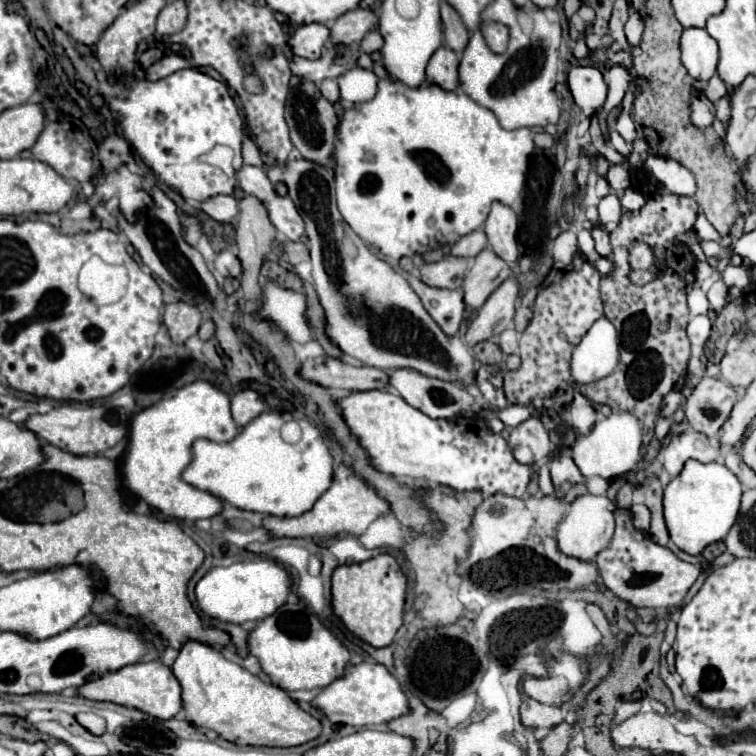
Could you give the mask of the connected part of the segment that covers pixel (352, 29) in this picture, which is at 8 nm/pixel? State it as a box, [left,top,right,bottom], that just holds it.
[330,8,378,46]

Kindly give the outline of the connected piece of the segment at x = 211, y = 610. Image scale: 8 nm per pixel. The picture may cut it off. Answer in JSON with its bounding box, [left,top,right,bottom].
[196,558,292,624]

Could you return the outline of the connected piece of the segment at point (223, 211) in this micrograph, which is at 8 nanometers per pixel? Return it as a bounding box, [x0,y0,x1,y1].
[200,196,238,224]

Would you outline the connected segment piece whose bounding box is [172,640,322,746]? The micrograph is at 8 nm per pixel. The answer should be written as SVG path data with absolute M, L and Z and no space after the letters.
M188 640L184 648L180 650L172 672L178 678L182 686L182 704L188 720L198 728L210 728L218 732L228 742L234 742L238 746L300 746L320 736L322 724L318 718L314 718L310 712L302 710L286 690L278 688L271 683L269 677L262 671L258 659L248 655L247 668L243 667L243 661L228 660L224 654L212 646Z

